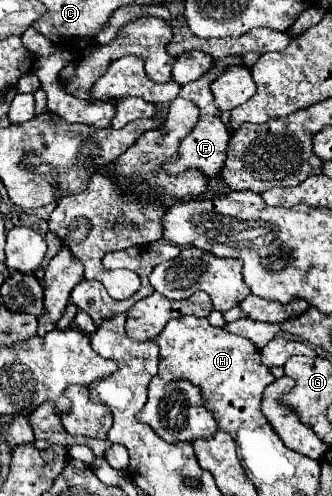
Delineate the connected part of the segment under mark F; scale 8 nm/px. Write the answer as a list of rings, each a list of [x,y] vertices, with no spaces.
[[[242,57],[222,59],[222,61],[214,63],[212,69],[206,75],[202,75],[198,81],[190,81],[186,85],[182,85],[180,97],[190,99],[192,103],[196,103],[200,107],[200,119],[198,119],[196,127],[180,141],[176,157],[172,157],[172,159],[168,159],[168,161],[164,161],[160,165],[160,171],[164,171],[166,175],[176,177],[176,175],[180,175],[180,173],[184,173],[188,169],[196,169],[206,177],[216,177],[222,171],[224,161],[226,161],[226,149],[228,149],[230,133],[228,133],[226,125],[220,121],[220,111],[218,111],[218,107],[214,103],[214,97],[212,97],[212,91],[210,91],[210,81],[214,79],[214,75],[218,75],[218,71],[222,71],[224,67],[230,67],[230,65],[242,65]]]

